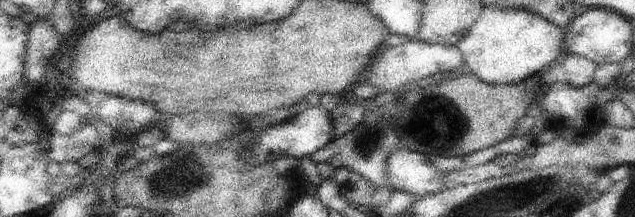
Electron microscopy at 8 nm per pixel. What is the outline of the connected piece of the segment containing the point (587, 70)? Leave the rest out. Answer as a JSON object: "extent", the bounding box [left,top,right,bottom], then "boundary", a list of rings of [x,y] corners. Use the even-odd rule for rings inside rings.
{"extent":[558,52,598,88],"boundary":[[[568,52],[561,58],[558,73],[571,86],[581,88],[594,81],[598,64],[586,56]]]}

